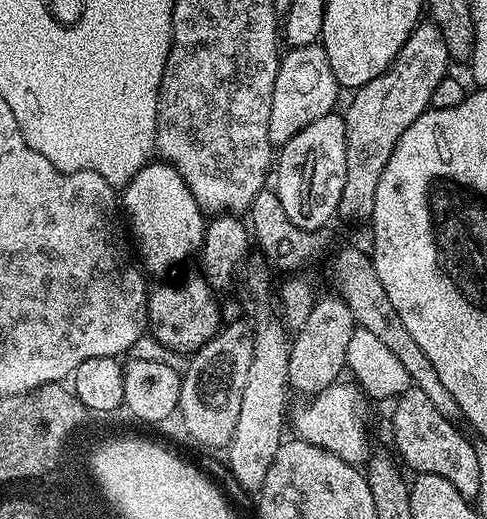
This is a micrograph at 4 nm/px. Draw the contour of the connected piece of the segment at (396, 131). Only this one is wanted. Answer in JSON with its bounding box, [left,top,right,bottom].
[338,22,451,221]

